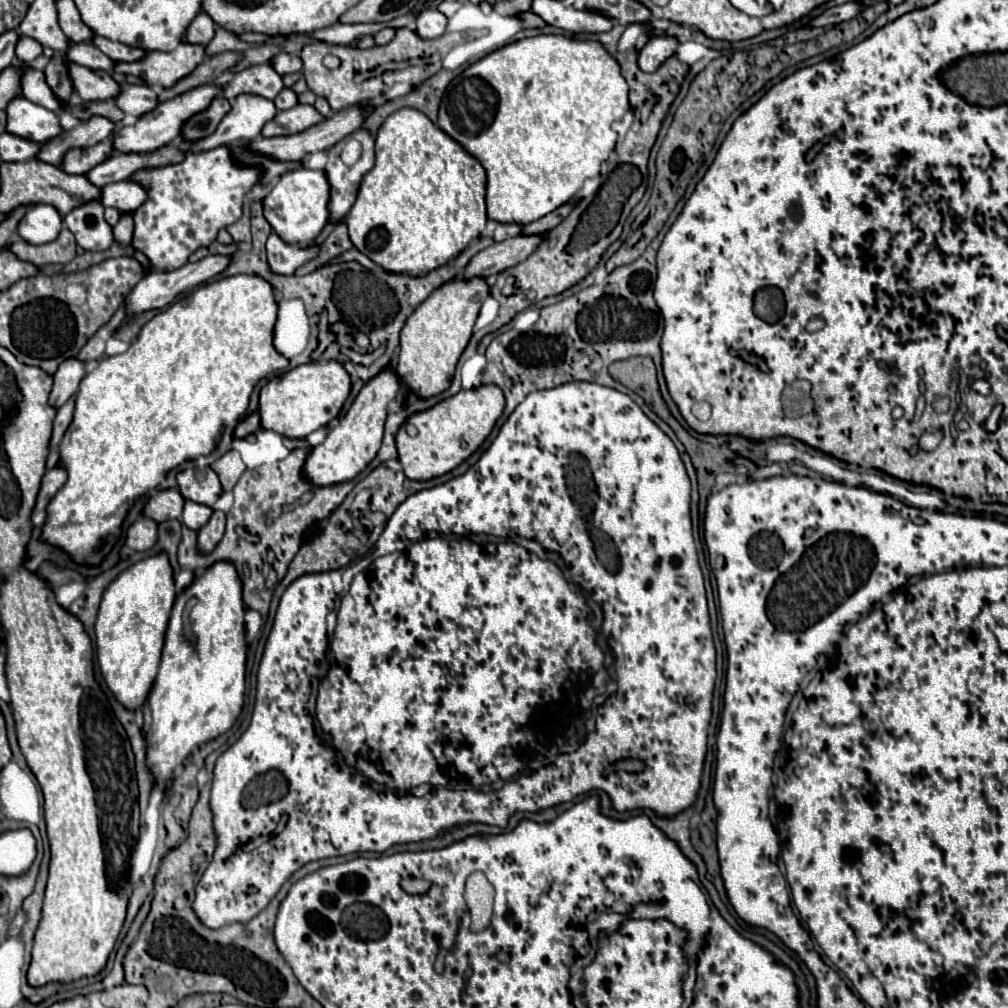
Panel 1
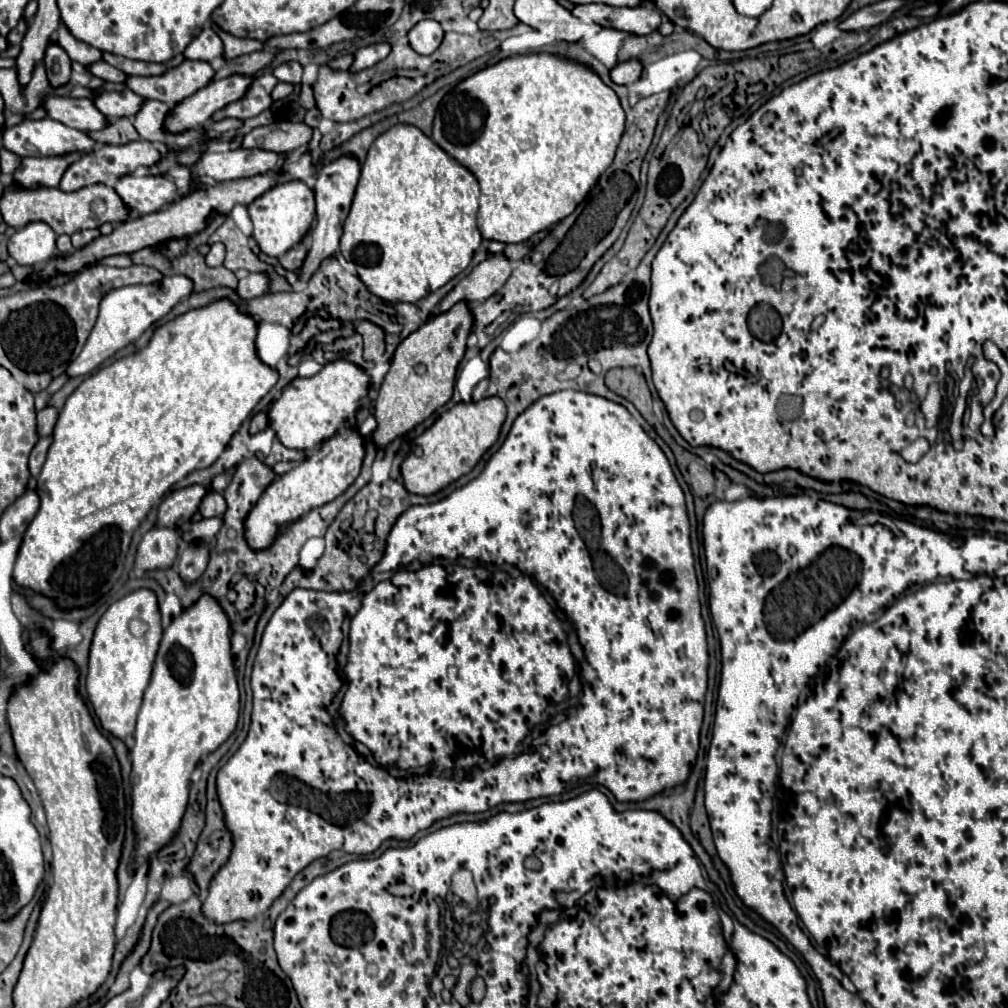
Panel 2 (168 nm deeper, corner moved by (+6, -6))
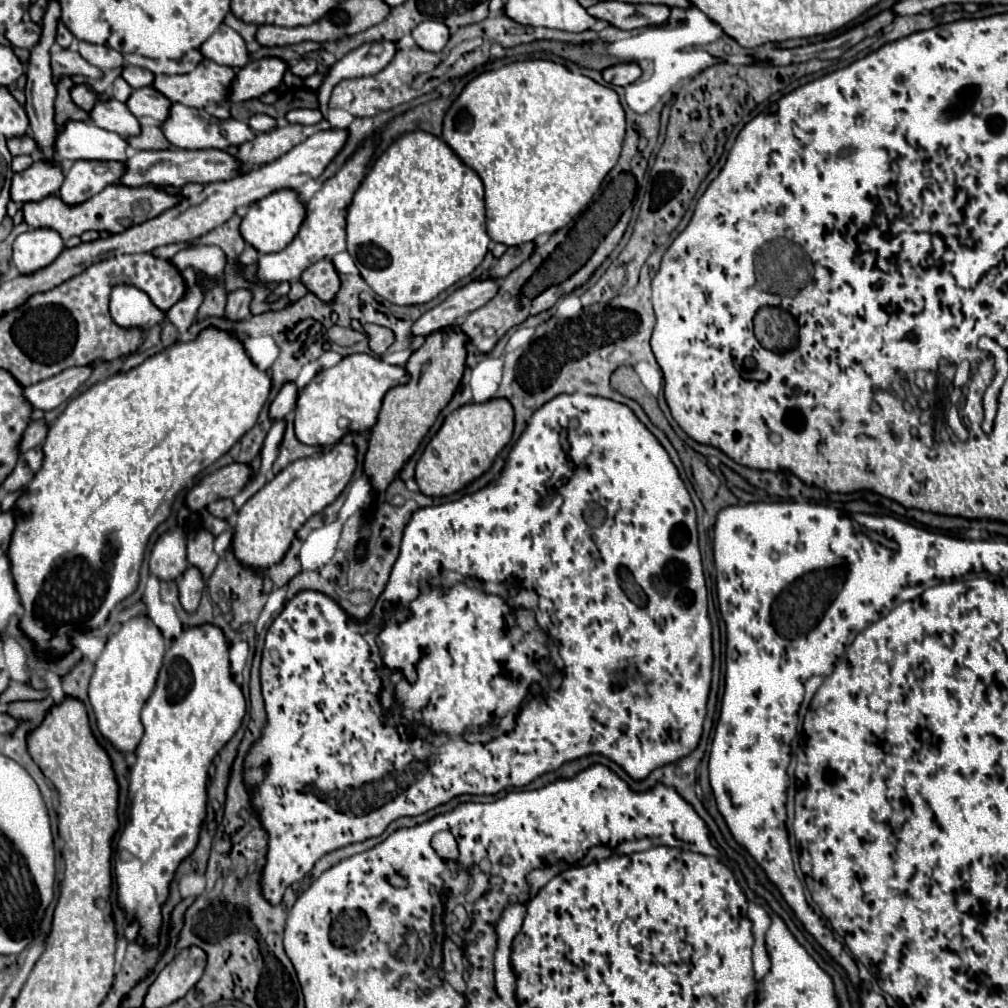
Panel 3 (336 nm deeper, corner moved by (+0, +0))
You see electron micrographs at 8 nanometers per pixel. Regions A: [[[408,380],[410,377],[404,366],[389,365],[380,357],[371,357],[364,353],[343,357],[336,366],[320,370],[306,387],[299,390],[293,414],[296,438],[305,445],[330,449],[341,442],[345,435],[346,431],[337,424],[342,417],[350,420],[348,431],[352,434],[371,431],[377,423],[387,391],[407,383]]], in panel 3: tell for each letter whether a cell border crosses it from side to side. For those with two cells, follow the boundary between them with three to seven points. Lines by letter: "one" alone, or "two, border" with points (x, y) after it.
A: one

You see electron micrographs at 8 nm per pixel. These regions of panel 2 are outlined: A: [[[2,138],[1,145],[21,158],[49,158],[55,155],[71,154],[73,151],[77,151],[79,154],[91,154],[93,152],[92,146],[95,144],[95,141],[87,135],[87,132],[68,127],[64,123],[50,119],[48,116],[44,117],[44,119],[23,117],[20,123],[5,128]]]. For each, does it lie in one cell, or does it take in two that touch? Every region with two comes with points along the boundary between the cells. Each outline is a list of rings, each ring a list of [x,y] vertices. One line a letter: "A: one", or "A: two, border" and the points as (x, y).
A: one

